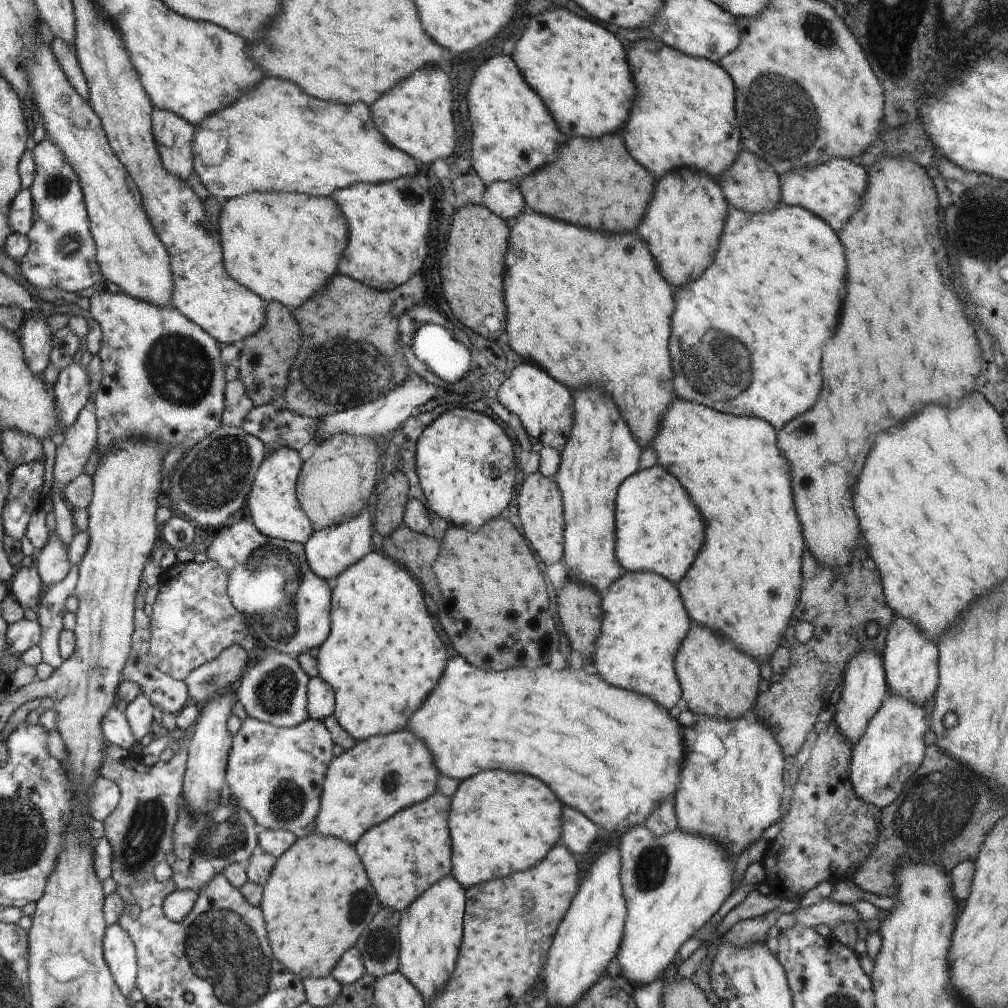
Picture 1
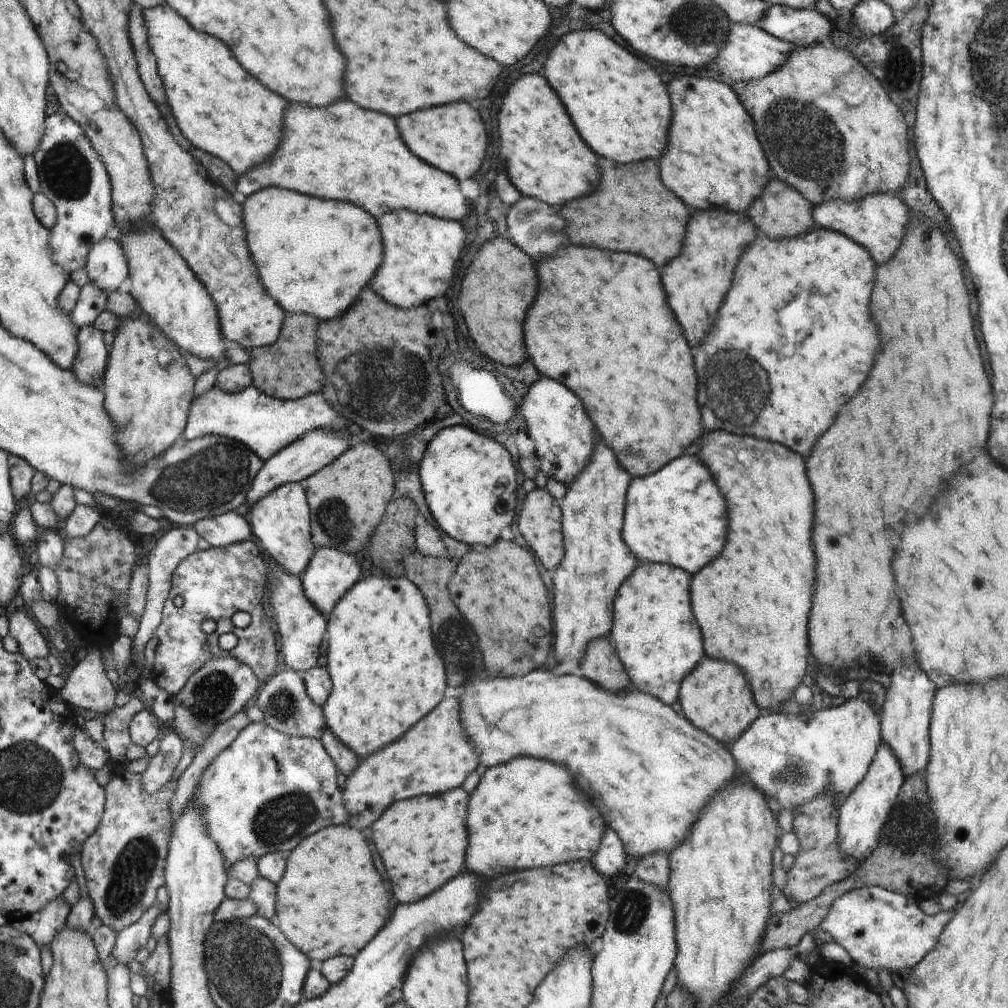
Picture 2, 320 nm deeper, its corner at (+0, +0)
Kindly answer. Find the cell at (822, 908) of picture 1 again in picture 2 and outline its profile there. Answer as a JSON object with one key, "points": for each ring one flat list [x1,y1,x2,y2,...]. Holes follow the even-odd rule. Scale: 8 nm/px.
{"points":[[864,887,844,893,832,903,828,914,821,922,822,930,825,930,834,938,835,942,846,949,854,964,874,970,904,970,914,968,930,952,944,930,944,927,952,920,954,909,941,911,936,915,926,915,914,898,883,889,882,887]]}

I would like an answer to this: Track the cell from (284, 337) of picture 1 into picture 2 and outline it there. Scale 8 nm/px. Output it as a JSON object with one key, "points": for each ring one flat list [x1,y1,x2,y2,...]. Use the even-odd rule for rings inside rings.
{"points":[[289,313,283,322,282,334,274,344,252,348,247,365,253,376,253,385,260,392,286,400,322,390,326,377,316,360,316,319,304,313]]}

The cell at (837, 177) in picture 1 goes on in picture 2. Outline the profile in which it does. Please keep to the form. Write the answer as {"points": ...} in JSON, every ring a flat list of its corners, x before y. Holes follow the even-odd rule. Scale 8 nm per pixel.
{"points":[[878,193,849,203,829,196,828,202,813,208,816,226,846,235,850,240,868,250,878,264,888,262,894,256,898,244,903,241,913,217,904,202,890,193]]}

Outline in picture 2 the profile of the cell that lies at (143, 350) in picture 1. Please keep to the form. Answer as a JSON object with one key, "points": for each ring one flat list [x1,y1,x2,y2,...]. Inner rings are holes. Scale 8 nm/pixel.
{"points":[[114,234,106,236,91,248,86,262,89,281,110,294,130,276,127,261,125,252]]}

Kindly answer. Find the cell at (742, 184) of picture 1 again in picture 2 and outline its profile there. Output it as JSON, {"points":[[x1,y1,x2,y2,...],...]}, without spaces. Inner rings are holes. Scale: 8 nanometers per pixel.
{"points":[[773,177,747,210,746,216,756,225,759,234,771,239,791,239,809,233,816,226,813,208,813,204,794,187]]}

